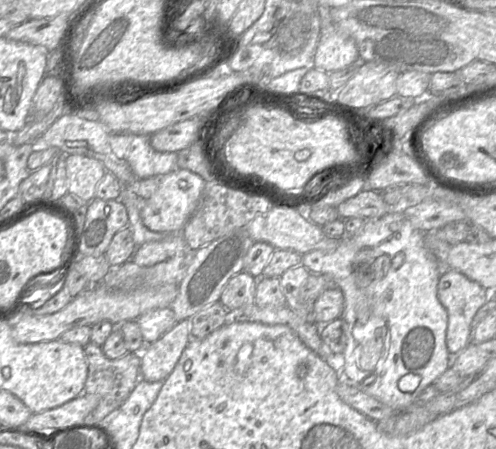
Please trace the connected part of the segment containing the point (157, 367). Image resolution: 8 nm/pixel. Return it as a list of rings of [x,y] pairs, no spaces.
[[[190,320],[179,321],[156,342],[140,352],[141,378],[148,382],[164,381],[173,371],[191,340]]]

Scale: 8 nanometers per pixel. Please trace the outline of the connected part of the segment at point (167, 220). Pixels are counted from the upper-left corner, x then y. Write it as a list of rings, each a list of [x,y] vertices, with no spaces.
[[[179,168],[161,176],[155,193],[143,202],[141,210],[143,224],[153,232],[181,233],[188,220],[198,208],[205,187],[206,181],[201,176],[186,169]]]

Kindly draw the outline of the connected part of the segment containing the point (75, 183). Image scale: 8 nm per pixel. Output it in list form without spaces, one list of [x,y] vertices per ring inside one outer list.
[[[75,154],[67,155],[65,162],[68,192],[91,202],[96,198],[97,186],[107,172],[104,165],[97,159]]]

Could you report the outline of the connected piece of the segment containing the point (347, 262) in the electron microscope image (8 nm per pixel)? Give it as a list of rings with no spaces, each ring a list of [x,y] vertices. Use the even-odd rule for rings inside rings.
[[[394,211],[378,219],[367,219],[364,225],[351,239],[341,240],[338,248],[333,252],[322,250],[313,250],[302,255],[301,265],[310,273],[328,277],[332,283],[339,288],[344,295],[344,309],[341,318],[347,323],[346,345],[343,352],[342,378],[351,381],[352,385],[360,387],[366,394],[375,397],[386,404],[394,411],[401,413],[412,407],[420,393],[430,384],[433,384],[449,367],[450,352],[446,345],[446,330],[448,325],[448,312],[437,297],[437,286],[441,276],[440,263],[438,263],[434,254],[425,246],[425,233],[415,229],[410,221],[405,217],[403,211]],[[387,255],[391,261],[391,267],[387,274],[376,281],[374,273],[374,262],[382,256]],[[356,305],[366,305],[370,310],[370,317],[366,323],[360,323],[357,318]]]

